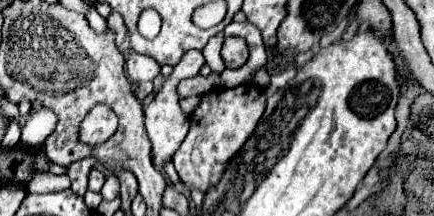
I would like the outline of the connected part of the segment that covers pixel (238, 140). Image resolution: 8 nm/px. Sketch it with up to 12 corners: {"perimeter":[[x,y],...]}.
{"perimeter":[[250,83],[202,97],[172,157],[206,191],[256,129],[264,91]]}

